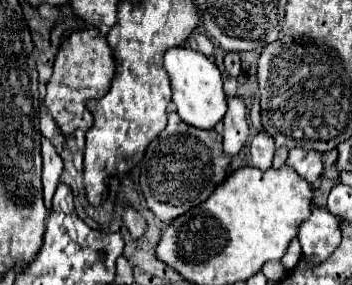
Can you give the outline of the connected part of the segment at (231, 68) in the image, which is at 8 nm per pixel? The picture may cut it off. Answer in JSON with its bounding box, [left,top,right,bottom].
[225,53,241,77]

